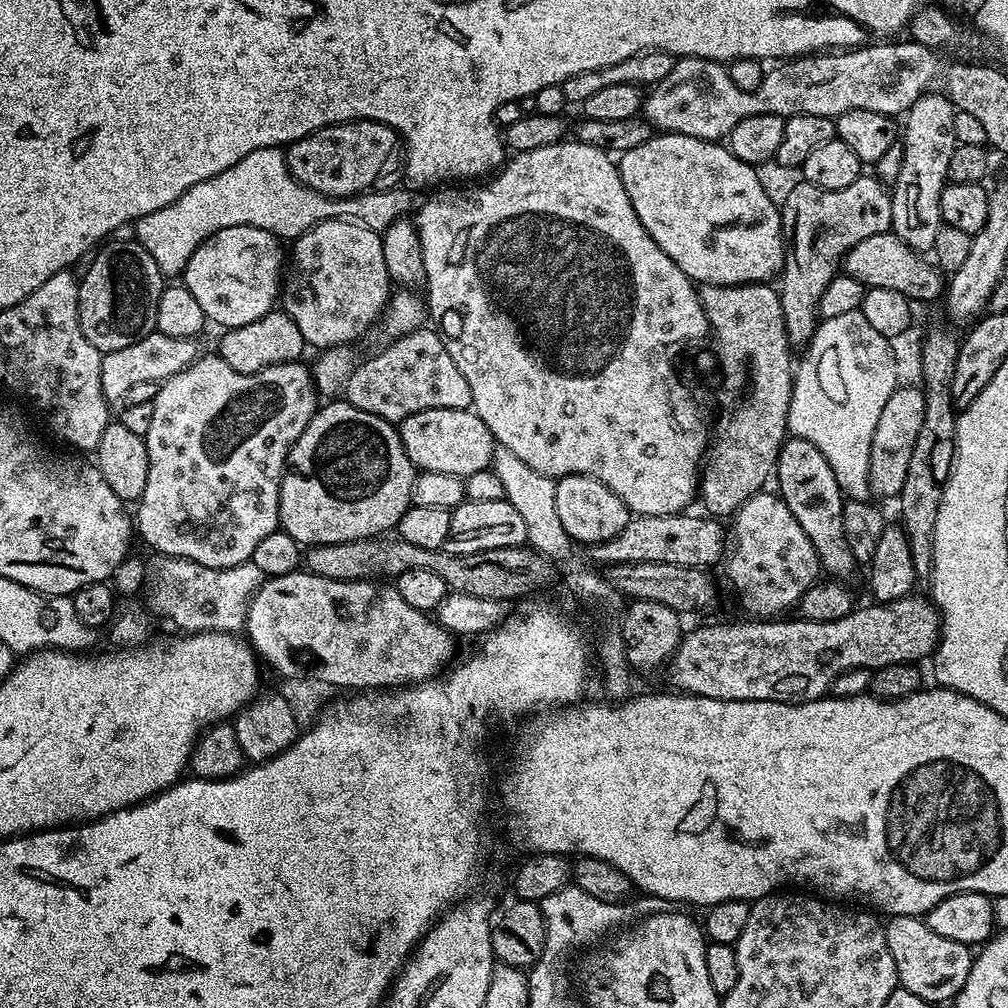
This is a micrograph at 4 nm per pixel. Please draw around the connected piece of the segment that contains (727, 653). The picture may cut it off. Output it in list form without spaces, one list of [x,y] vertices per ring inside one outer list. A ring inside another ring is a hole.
[[[909,594],[887,602],[869,603],[869,608],[857,607],[846,618],[834,622],[818,622],[795,618],[744,618],[741,624],[708,624],[705,628],[685,631],[676,653],[666,665],[672,679],[671,687],[681,693],[719,700],[769,700],[801,704],[822,700],[829,695],[832,683],[846,670],[871,668],[891,664],[910,664],[931,657],[940,643],[940,613],[931,599],[919,600]]]

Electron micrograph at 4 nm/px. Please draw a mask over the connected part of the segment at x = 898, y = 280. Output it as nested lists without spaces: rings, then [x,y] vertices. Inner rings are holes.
[[[889,230],[882,234],[870,234],[870,238],[862,238],[858,246],[850,249],[842,261],[843,275],[862,282],[868,288],[882,290],[898,290],[898,294],[907,297],[909,301],[941,299],[946,288],[946,280],[939,267],[927,264],[925,257],[919,252],[912,251],[906,242],[896,237]]]

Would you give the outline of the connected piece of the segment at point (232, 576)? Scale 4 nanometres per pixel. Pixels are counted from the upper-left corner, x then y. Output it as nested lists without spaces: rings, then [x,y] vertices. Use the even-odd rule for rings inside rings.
[[[153,553],[146,562],[145,587],[148,606],[168,618],[183,633],[241,633],[248,621],[248,603],[263,584],[265,574],[251,560],[228,569],[202,566],[189,559]]]

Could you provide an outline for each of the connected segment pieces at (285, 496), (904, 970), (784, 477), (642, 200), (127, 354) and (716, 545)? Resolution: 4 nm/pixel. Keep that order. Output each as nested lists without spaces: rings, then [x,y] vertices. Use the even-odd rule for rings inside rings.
[[[343,398],[317,407],[306,430],[288,452],[284,477],[280,480],[280,528],[301,546],[341,544],[370,540],[391,533],[412,504],[412,487],[418,472],[400,441],[397,425],[378,414],[358,410]]]
[[[918,916],[891,917],[884,924],[884,933],[886,946],[890,946],[890,958],[894,958],[899,987],[910,990],[910,994],[918,994],[918,998],[928,1001],[932,1006],[943,1000],[951,1001],[960,993],[974,959],[973,949],[969,945],[941,938]]]
[[[792,436],[785,439],[776,459],[774,484],[777,484],[778,495],[786,502],[790,514],[798,518],[798,526],[806,530],[810,546],[814,546],[820,555],[821,569],[829,577],[848,578],[844,576],[858,568],[858,562],[854,554],[850,554],[850,542],[846,542],[846,529],[842,522],[846,497],[834,478],[834,472],[830,470],[830,462],[822,458],[822,450],[818,450],[814,442],[806,442],[806,438]]]
[[[666,132],[654,134],[642,146],[623,153],[618,167],[622,186],[638,214],[638,222],[646,226],[650,238],[666,250],[670,258],[689,280],[697,285],[734,286],[762,284],[771,281],[783,269],[786,245],[780,223],[780,208],[768,197],[755,167],[742,162],[732,149],[715,140],[699,140]]]
[[[154,331],[146,338],[134,342],[134,346],[122,346],[122,350],[103,353],[102,390],[109,402],[123,401],[133,386],[141,382],[163,382],[174,374],[190,367],[198,358],[195,339],[170,338],[166,334]]]
[[[662,514],[661,516],[633,515],[626,526],[614,538],[606,542],[598,542],[587,549],[587,559],[593,565],[607,566],[622,562],[666,562],[670,566],[686,566],[687,568],[707,569],[708,564],[719,565],[726,555],[726,528],[719,519],[707,515],[688,516],[689,514]]]

